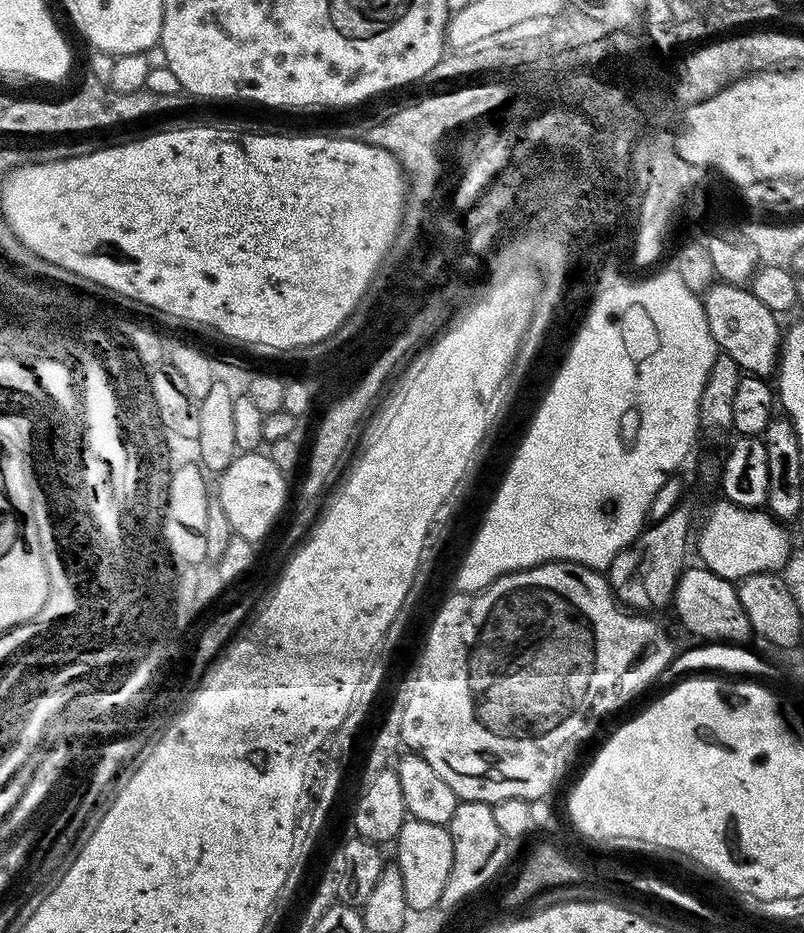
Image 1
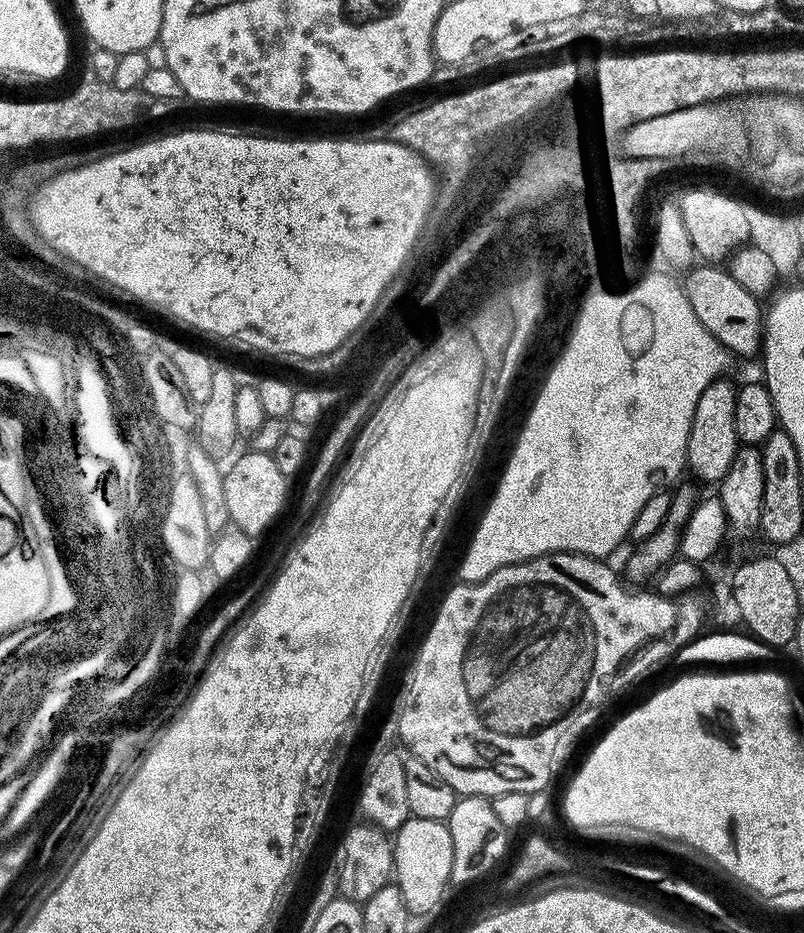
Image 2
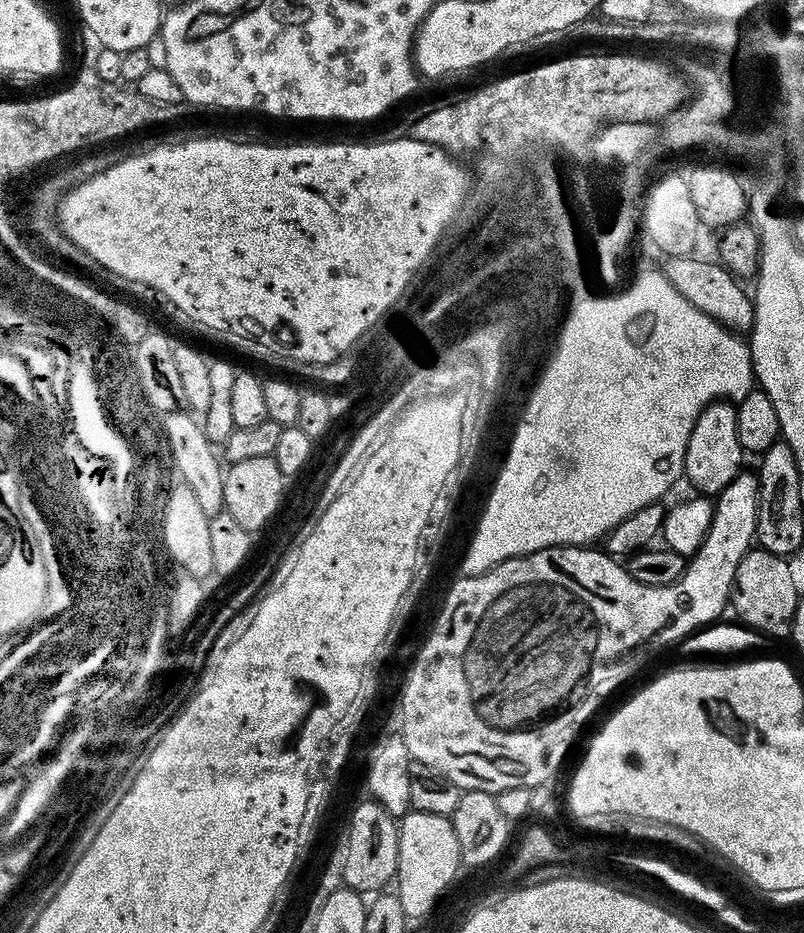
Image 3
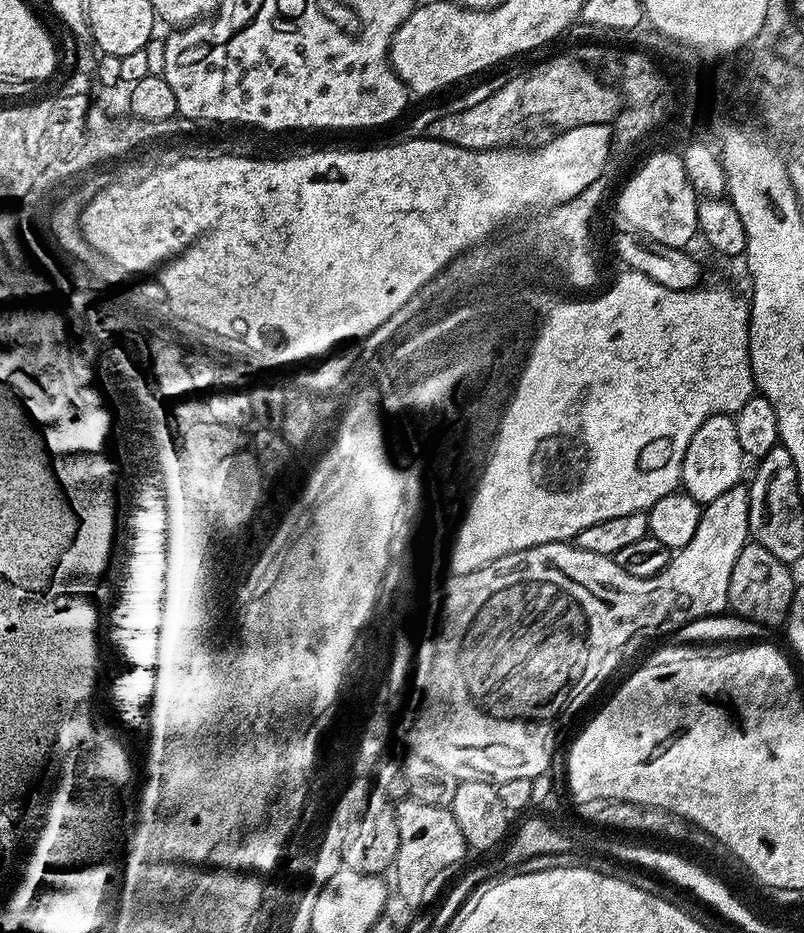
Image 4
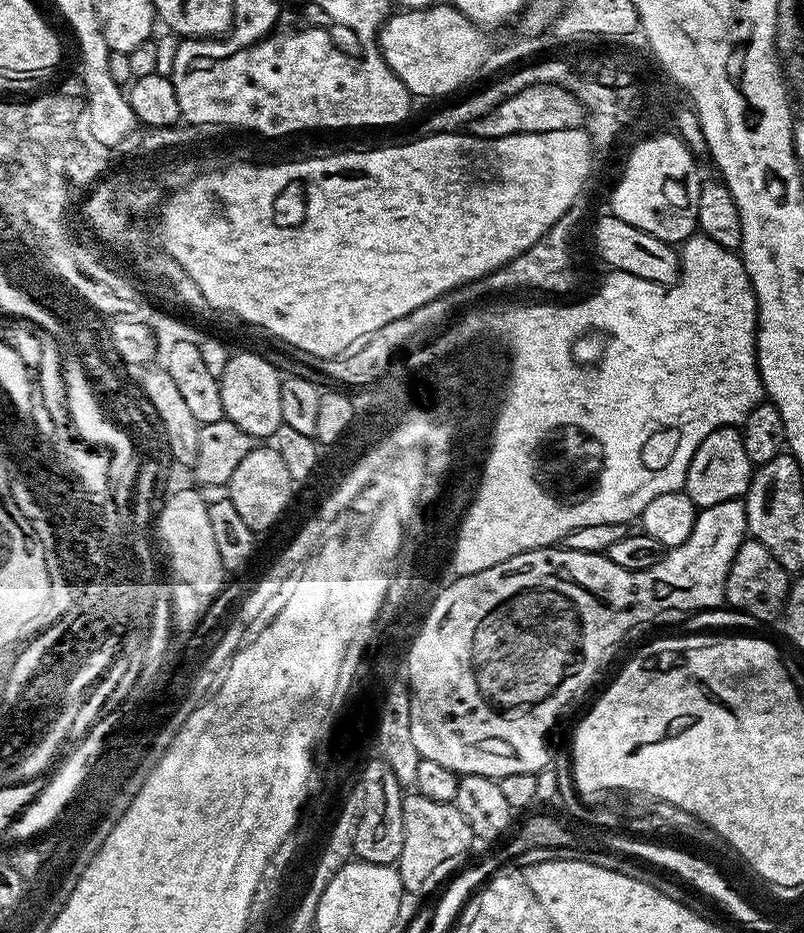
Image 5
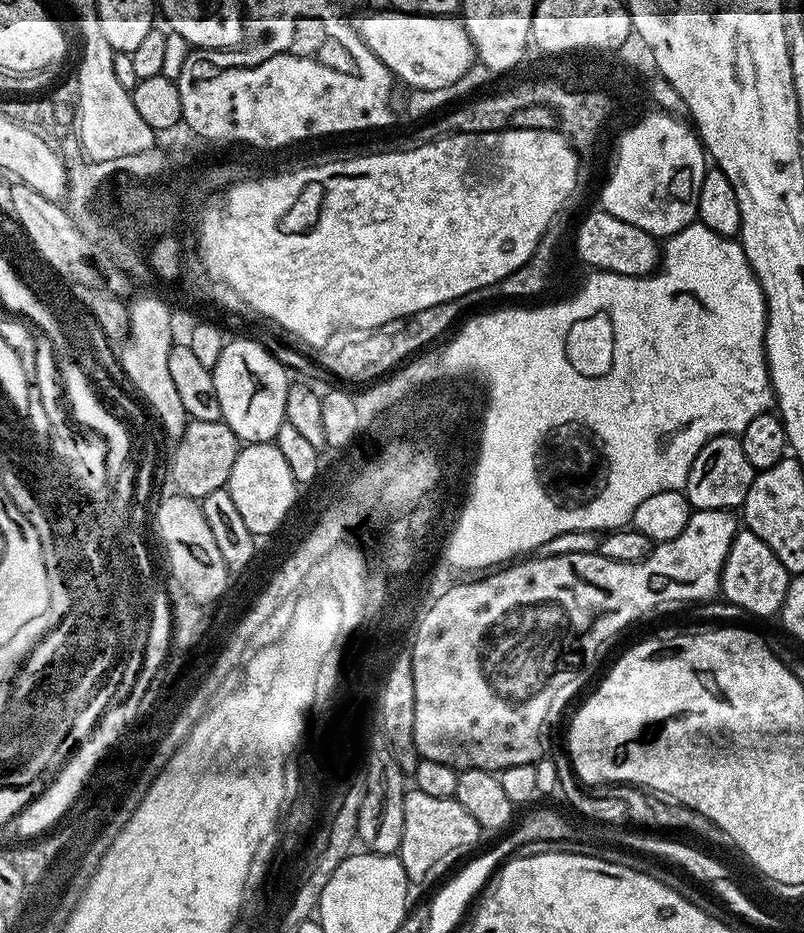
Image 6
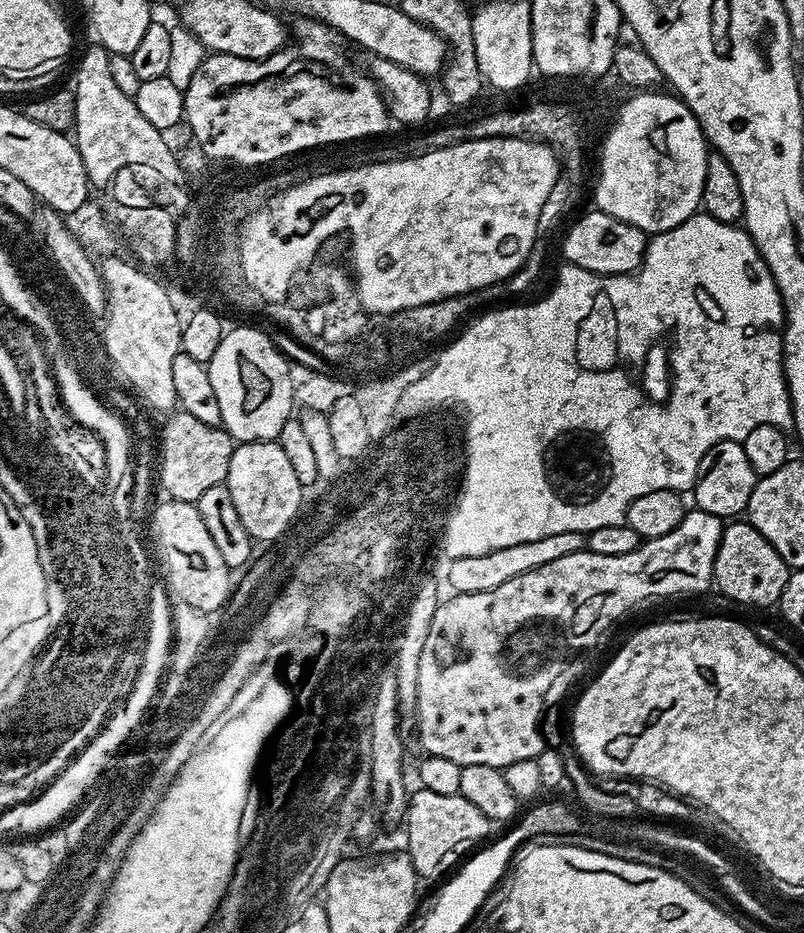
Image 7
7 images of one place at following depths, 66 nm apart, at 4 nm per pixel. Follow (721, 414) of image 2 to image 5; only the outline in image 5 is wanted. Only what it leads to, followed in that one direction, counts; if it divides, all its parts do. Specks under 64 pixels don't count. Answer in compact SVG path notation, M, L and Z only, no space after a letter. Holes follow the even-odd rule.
M732 426L719 428L706 434L698 450L694 450L694 458L684 479L683 491L687 492L697 509L718 506L718 502L730 502L747 496L753 471L754 466L750 458L746 458L746 446L742 446L739 431Z

